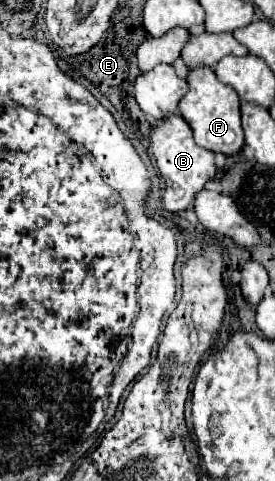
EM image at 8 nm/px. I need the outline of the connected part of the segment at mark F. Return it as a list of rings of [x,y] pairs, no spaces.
[[[209,67],[189,71],[187,83],[189,91],[179,101],[179,113],[193,129],[195,143],[199,143],[199,147],[205,147],[213,153],[223,153],[227,157],[237,155],[245,145],[241,129],[241,101],[237,93],[229,85],[219,83],[213,69]]]

